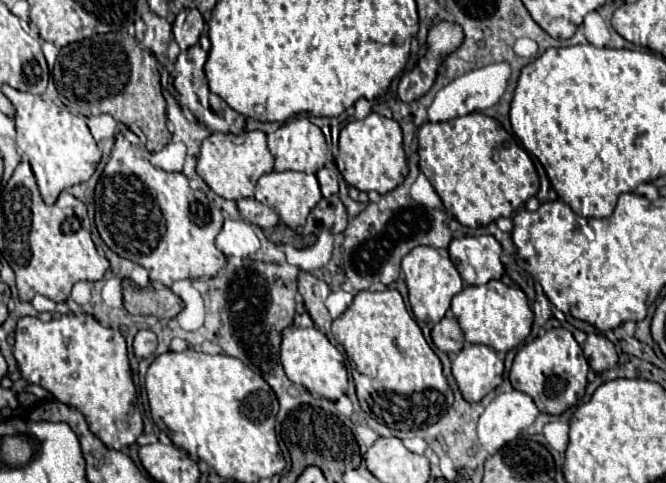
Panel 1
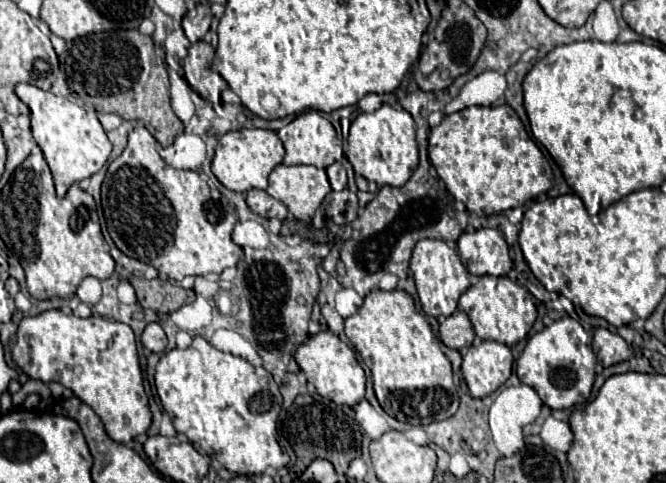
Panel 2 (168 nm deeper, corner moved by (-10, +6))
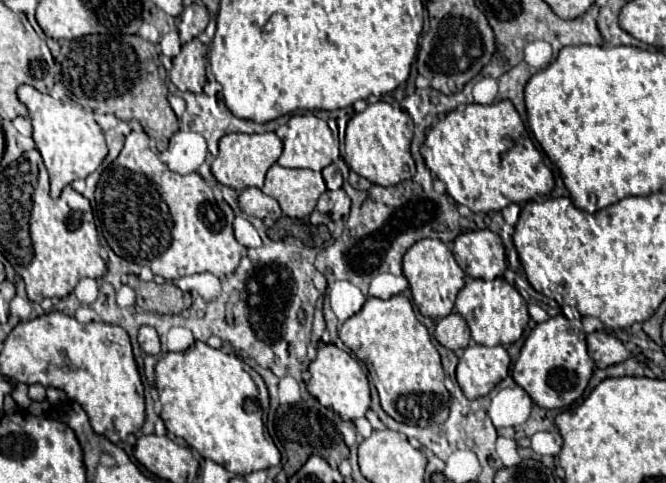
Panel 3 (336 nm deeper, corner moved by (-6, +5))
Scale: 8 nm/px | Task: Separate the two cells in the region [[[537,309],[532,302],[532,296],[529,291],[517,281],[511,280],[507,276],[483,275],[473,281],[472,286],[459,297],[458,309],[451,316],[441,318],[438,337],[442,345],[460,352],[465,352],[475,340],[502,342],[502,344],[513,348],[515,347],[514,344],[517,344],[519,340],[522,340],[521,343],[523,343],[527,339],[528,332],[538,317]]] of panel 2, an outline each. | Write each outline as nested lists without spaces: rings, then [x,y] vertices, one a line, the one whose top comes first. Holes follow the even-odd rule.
[[[483,275],[473,281],[472,286],[458,300],[458,310],[467,314],[477,340],[502,342],[510,348],[519,340],[525,342],[538,315],[529,291],[507,276]]]
[[[458,309],[451,316],[441,318],[438,337],[442,345],[460,352],[465,352],[477,340],[467,314]]]

